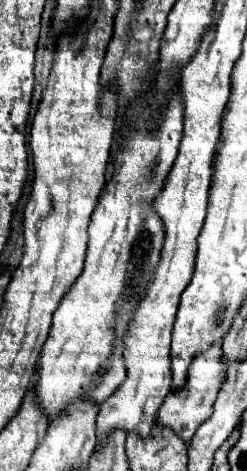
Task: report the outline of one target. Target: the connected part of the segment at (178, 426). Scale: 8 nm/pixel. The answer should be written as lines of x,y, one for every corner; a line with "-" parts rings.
216,341
204,353
196,353
196,357
192,359
192,365
188,367
188,377
186,377
184,387
180,391
170,391
168,397
164,399
164,403
158,411
158,423
174,429
190,445
198,425
212,415
212,407
214,407
218,391
224,383
224,377
226,377
226,373
224,373
222,341

